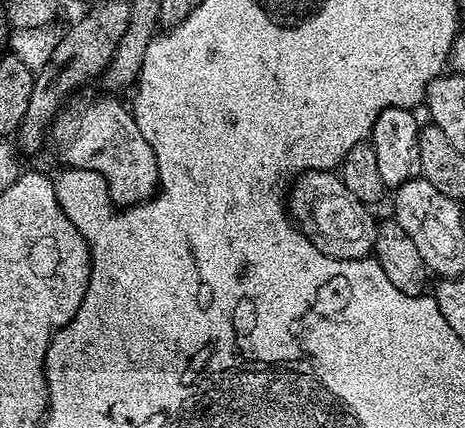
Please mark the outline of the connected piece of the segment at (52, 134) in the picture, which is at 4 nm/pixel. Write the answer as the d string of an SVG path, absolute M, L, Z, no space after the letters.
M99 97L87 99L84 103L75 103L64 106L62 110L50 122L49 139L55 142L55 151L64 159L66 166L80 171L95 171L107 181L107 193L115 205L134 205L142 203L144 199L150 199L159 186L159 170L157 169L157 157L141 137L141 129L137 129L137 121L126 106L123 107L115 99Z

